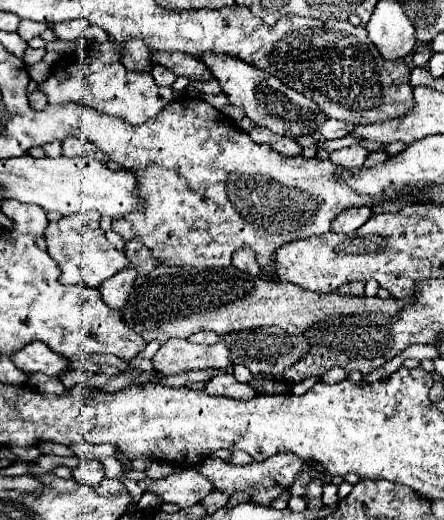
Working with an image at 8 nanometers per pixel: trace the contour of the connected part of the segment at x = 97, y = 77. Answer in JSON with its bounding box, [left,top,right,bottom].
[39,42,184,124]

